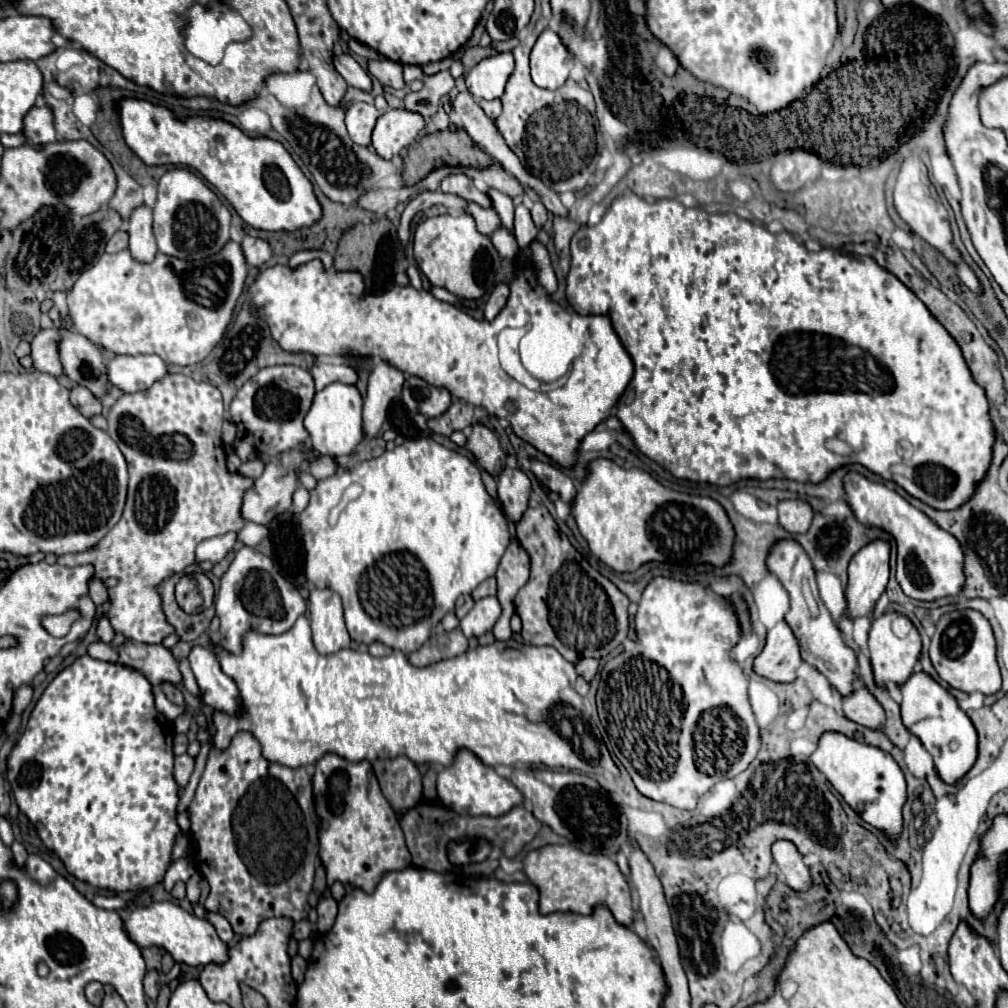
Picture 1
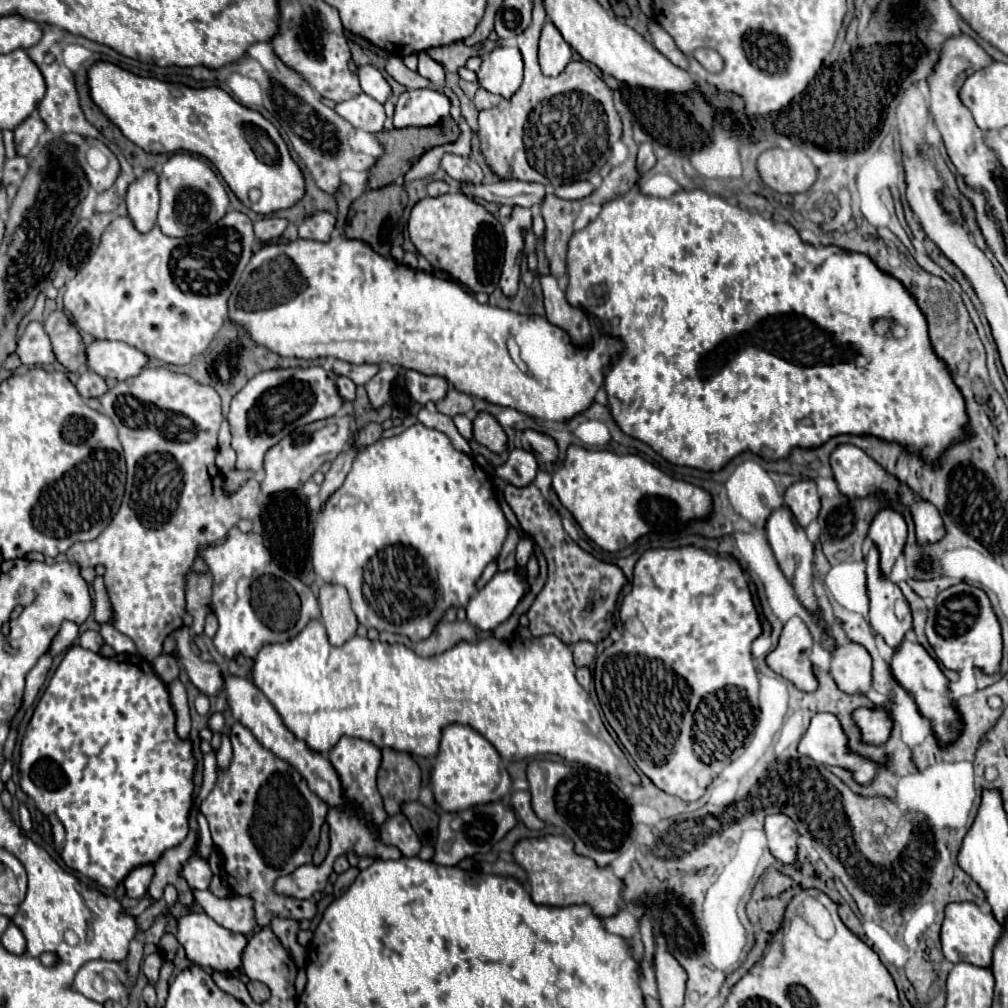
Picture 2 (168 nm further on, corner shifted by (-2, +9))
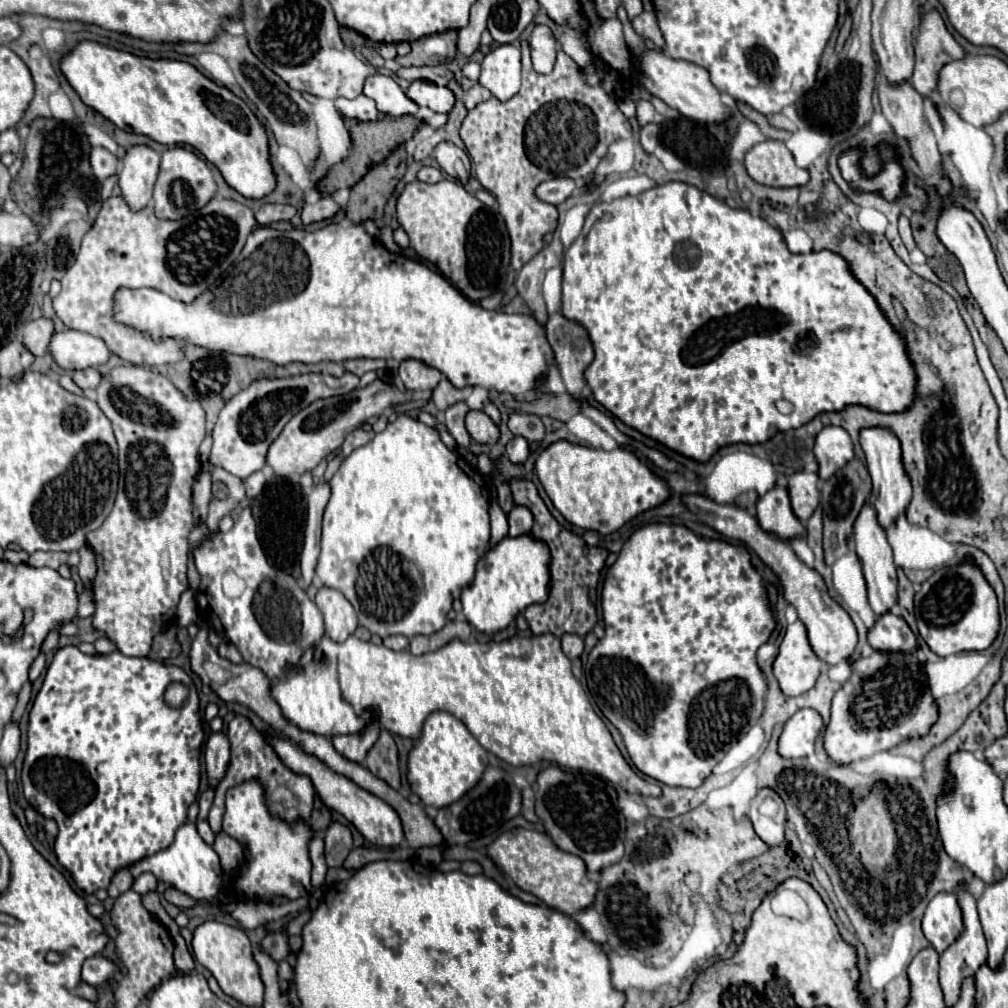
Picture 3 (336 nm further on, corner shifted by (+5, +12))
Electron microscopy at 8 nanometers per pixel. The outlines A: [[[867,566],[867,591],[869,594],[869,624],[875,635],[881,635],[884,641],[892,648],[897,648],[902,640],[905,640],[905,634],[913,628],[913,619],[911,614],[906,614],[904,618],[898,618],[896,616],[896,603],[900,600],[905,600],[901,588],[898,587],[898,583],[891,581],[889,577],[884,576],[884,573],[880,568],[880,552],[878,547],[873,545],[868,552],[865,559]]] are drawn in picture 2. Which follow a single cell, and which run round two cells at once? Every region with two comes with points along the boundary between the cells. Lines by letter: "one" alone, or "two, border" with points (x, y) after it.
A: one

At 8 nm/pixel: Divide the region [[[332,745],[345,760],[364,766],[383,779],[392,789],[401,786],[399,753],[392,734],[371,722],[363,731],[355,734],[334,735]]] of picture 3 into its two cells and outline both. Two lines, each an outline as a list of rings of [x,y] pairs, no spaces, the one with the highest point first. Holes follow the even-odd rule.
[[[371,722],[360,733],[334,735],[331,740],[337,753],[343,755],[345,760],[364,764],[367,753],[373,747],[373,744],[377,742],[379,734],[378,722]]]
[[[380,728],[377,742],[370,748],[364,761],[364,766],[383,779],[392,789],[398,790],[401,786],[401,771],[399,771],[399,753],[392,734]]]

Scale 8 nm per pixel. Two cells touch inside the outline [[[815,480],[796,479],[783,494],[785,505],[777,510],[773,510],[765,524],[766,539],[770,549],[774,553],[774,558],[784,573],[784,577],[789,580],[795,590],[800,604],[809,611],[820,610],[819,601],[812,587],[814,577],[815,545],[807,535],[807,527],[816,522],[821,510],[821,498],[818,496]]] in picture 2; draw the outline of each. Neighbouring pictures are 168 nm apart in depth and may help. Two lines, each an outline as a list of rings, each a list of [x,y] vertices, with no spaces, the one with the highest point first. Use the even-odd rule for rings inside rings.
[[[798,478],[783,494],[785,505],[789,506],[796,522],[805,529],[816,522],[821,510],[821,498],[814,481]]]
[[[783,505],[777,510],[773,510],[765,524],[766,539],[770,549],[774,553],[774,558],[784,573],[784,577],[789,580],[795,590],[800,604],[809,611],[820,610],[819,601],[812,587],[814,577],[815,545],[809,539],[807,531],[802,528],[794,519],[789,506]]]

